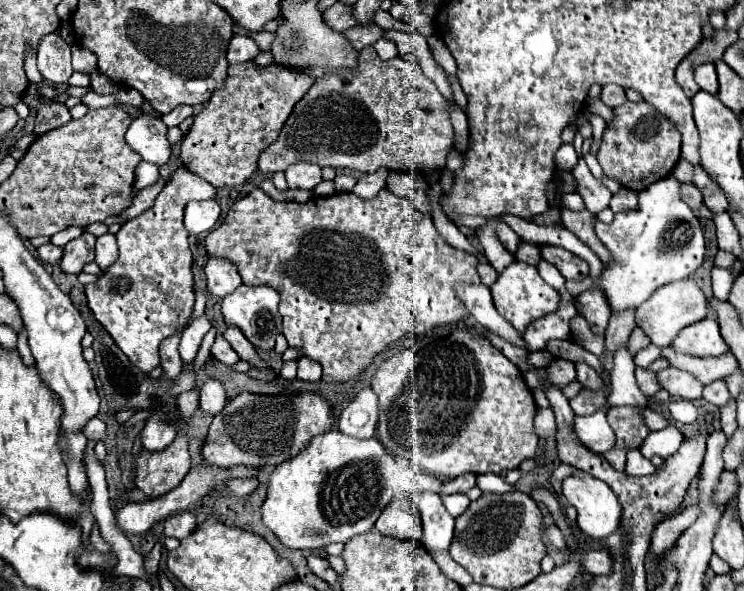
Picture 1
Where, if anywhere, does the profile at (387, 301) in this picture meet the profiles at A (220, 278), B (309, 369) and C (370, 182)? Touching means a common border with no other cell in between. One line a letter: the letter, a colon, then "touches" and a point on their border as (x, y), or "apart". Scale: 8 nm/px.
A: touches (232, 262)
B: touches (315, 360)
C: touches (367, 198)

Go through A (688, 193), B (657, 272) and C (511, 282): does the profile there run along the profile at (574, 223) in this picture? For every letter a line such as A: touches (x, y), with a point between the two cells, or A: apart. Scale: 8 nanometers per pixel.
A: apart
B: touches (602, 242)
C: apart

